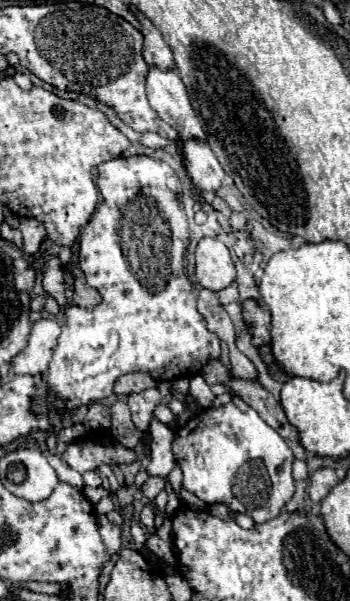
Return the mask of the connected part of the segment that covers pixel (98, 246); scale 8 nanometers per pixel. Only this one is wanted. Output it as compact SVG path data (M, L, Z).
M144 155L118 157L98 165L96 185L100 203L80 235L80 269L84 271L88 285L100 291L102 303L90 311L76 305L64 311L58 347L54 349L48 371L42 375L48 395L44 401L32 399L32 413L42 413L46 403L48 415L60 417L66 407L78 409L110 397L114 381L120 375L134 371L154 371L152 379L156 381L192 377L200 373L210 359L218 359L220 355L220 339L202 323L202 315L196 311L196 289L186 275L184 257L190 243L188 221L180 205L180 181L172 167Z

